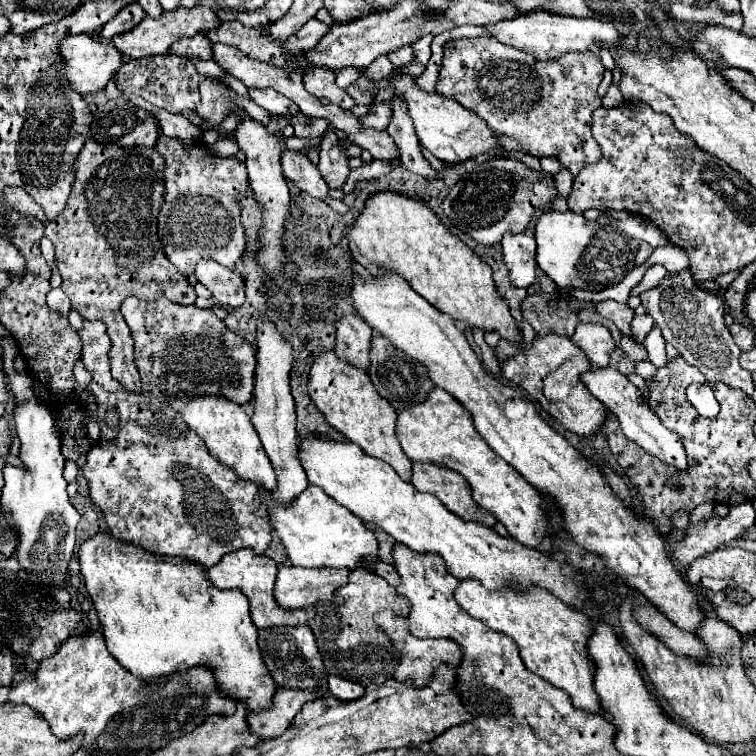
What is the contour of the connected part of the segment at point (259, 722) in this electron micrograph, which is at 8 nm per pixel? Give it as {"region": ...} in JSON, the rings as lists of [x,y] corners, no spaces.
{"region":[[[277,690],[271,700],[271,708],[247,714],[251,732],[261,736],[263,740],[281,736],[295,714],[303,708],[303,704],[323,696],[325,694],[321,690]]]}

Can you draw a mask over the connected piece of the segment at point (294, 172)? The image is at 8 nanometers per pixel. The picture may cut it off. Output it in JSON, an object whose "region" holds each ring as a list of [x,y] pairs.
{"region":[[[283,148],[283,174],[285,178],[293,180],[301,190],[327,202],[337,212],[347,210],[347,206],[341,200],[335,200],[329,196],[329,186],[325,184],[323,176],[317,172],[317,166],[303,152]]]}

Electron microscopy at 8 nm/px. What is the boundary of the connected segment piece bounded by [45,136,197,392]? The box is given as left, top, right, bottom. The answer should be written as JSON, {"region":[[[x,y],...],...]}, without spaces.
{"region":[[[87,138],[83,150],[79,152],[75,164],[75,182],[69,194],[65,210],[51,222],[45,222],[45,236],[55,246],[57,268],[63,278],[63,292],[69,296],[71,306],[79,310],[83,318],[103,320],[107,324],[107,334],[111,338],[109,362],[113,378],[119,380],[127,390],[139,392],[139,372],[133,360],[133,338],[119,312],[121,302],[127,296],[137,296],[141,300],[169,298],[177,304],[195,304],[195,290],[185,276],[173,268],[167,260],[163,244],[157,236],[157,216],[161,212],[161,202],[165,198],[165,162],[153,162],[153,148],[121,148],[117,144],[101,144]]]}

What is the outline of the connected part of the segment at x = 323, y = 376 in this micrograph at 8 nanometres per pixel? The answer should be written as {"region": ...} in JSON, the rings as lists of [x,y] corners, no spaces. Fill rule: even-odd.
{"region":[[[323,352],[313,362],[307,390],[315,406],[325,414],[327,422],[333,428],[337,428],[337,432],[347,436],[353,444],[361,446],[365,454],[373,458],[381,458],[383,462],[391,464],[391,468],[405,482],[409,482],[411,460],[405,456],[405,452],[401,452],[401,446],[397,444],[395,408],[389,404],[389,400],[385,400],[383,396],[377,396],[377,390],[373,388],[373,382],[369,380],[363,368],[353,368],[351,364],[345,364],[345,360],[341,360],[335,352]]]}

